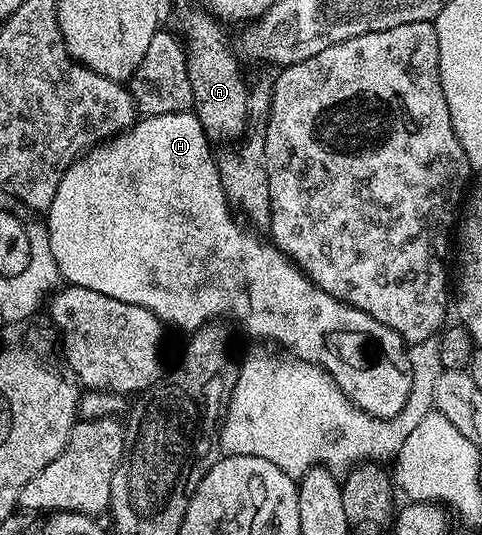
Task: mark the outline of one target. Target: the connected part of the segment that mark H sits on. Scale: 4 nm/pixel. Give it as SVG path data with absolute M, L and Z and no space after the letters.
M188 109L175 111L172 114L140 117L127 131L100 142L98 146L92 146L86 154L80 154L77 161L61 176L57 184L57 192L53 192L53 200L45 211L49 248L53 252L53 260L57 264L60 275L64 279L67 277L66 281L70 285L93 288L93 292L105 292L105 296L113 296L113 300L125 300L125 304L137 304L156 314L159 321L168 327L176 326L179 330L187 330L186 332L194 332L200 326L208 325L214 319L211 318L214 314L225 313L228 306L232 316L239 321L240 328L249 337L260 338L263 342L276 342L277 345L284 346L287 349L284 351L290 352L294 357L320 366L351 397L351 401L367 414L373 415L374 418L397 416L403 405L410 399L413 384L408 343L404 342L397 332L393 332L393 328L373 320L373 316L329 296L329 292L322 290L299 265L283 254L274 242L265 240L262 233L246 225L239 226L240 219L225 196L225 188L221 184L219 175L219 164L216 155L211 155L211 149L213 149L213 143L203 131L199 117Z

